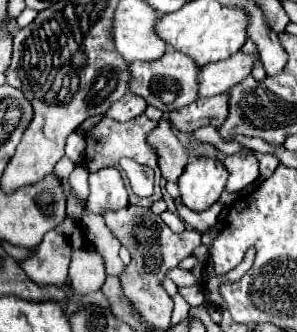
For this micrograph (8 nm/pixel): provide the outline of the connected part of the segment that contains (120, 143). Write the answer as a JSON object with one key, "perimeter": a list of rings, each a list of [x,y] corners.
{"perimeter":[[[103,115],[101,121],[89,133],[85,133],[87,147],[85,147],[85,159],[83,159],[83,163],[89,169],[89,173],[93,173],[93,171],[97,171],[101,167],[107,167],[107,165],[117,167],[121,157],[129,157],[129,159],[133,159],[137,163],[149,165],[155,171],[155,191],[159,191],[157,155],[151,153],[151,147],[147,147],[147,143],[145,143],[145,137],[151,131],[151,127],[155,127],[155,121],[147,119],[145,115],[137,115],[137,117],[133,117],[131,121],[125,121],[125,123],[117,123],[117,121],[109,119],[107,115]]]}

